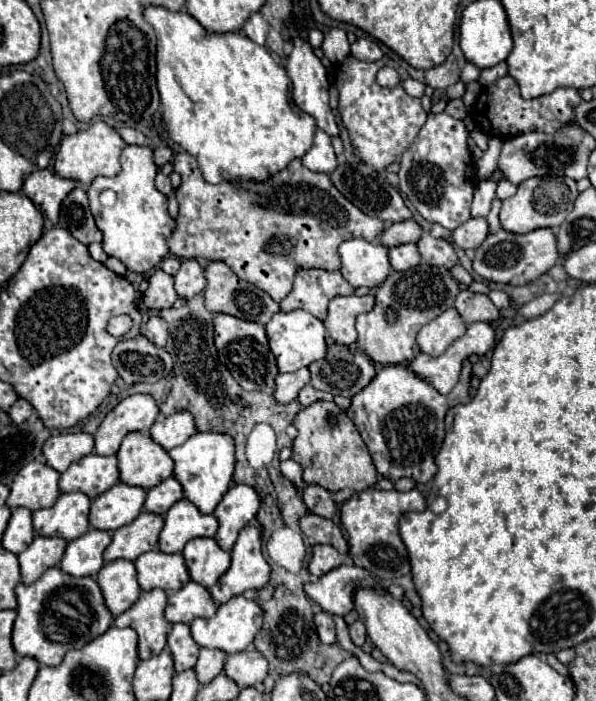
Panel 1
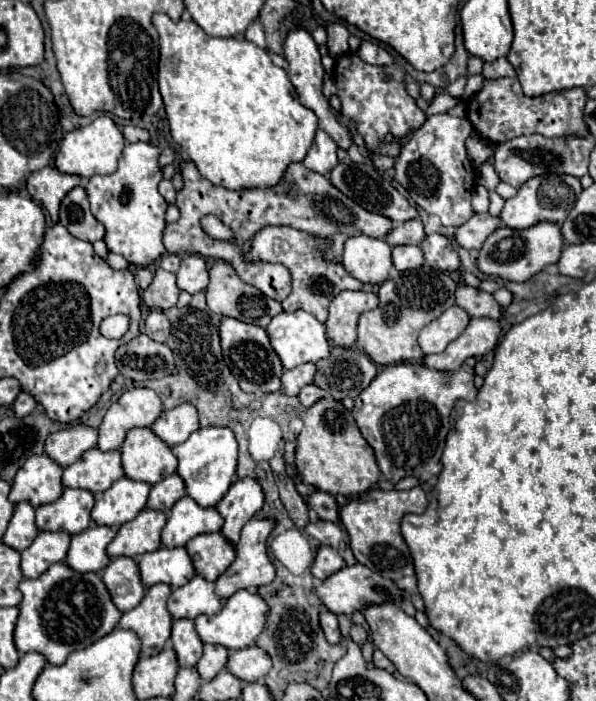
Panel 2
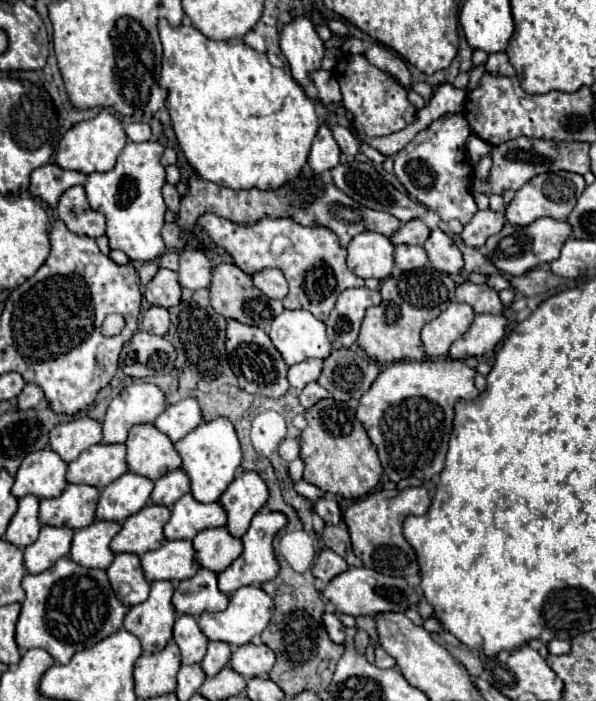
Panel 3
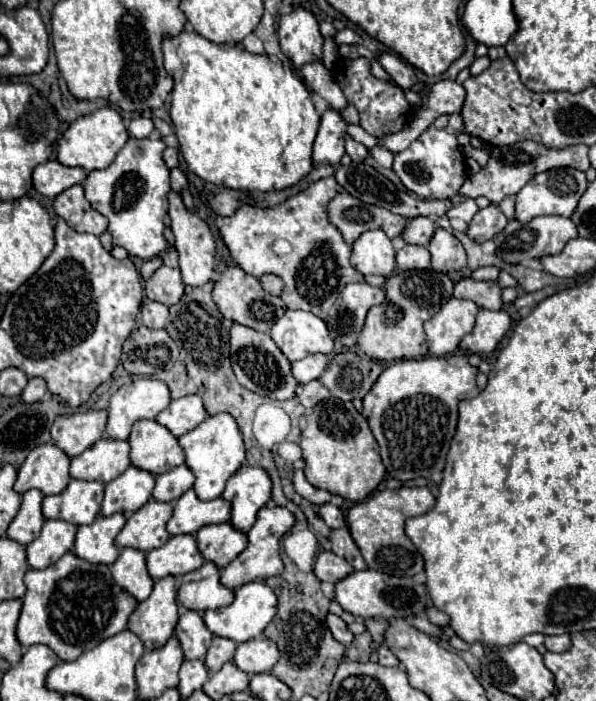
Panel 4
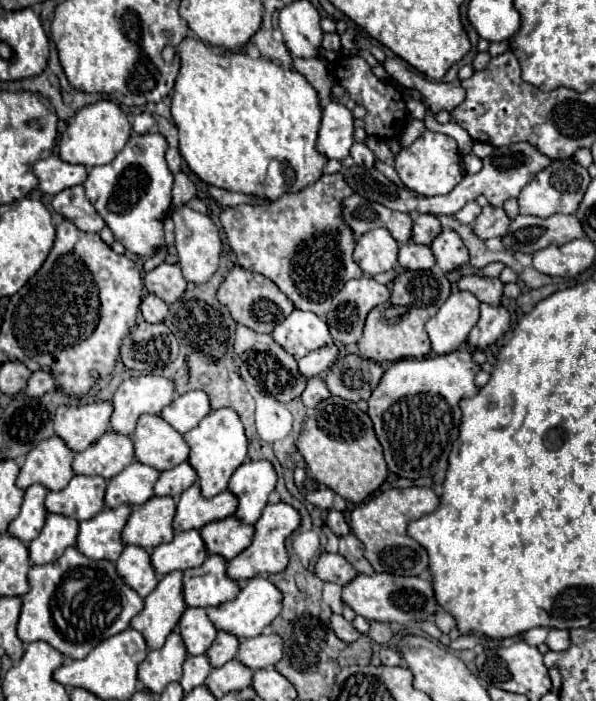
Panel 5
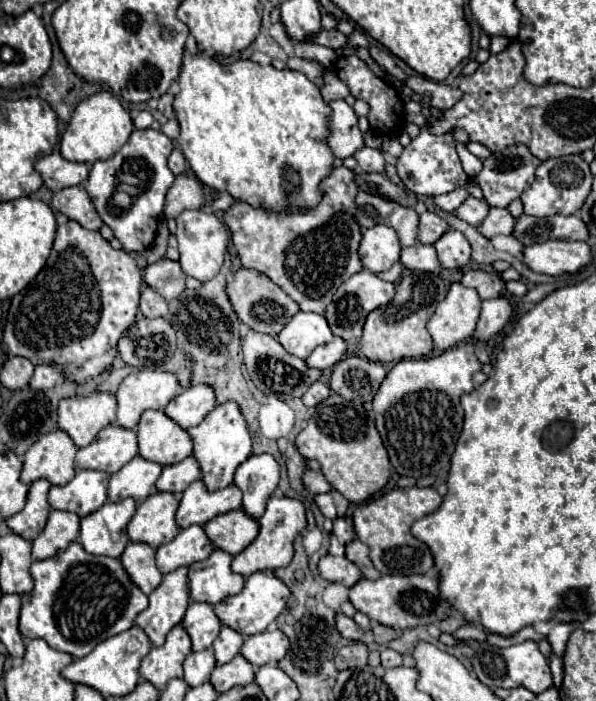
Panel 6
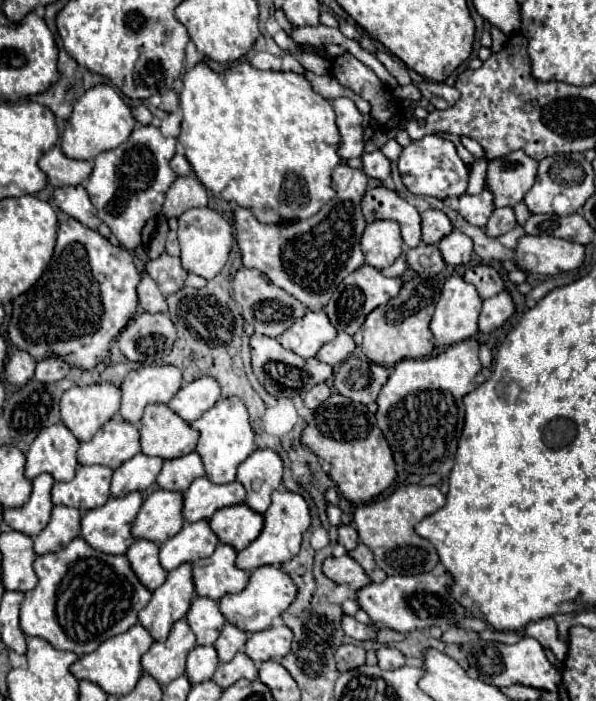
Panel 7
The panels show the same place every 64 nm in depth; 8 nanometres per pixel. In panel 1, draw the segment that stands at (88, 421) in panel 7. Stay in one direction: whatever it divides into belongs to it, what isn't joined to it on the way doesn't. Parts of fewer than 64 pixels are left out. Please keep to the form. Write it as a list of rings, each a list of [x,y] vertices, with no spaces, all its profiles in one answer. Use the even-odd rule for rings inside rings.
[[[64,432],[64,434],[48,438],[42,446],[46,466],[54,468],[60,474],[72,462],[84,458],[90,452],[94,452],[94,436],[86,434],[86,432],[76,432],[76,434]]]

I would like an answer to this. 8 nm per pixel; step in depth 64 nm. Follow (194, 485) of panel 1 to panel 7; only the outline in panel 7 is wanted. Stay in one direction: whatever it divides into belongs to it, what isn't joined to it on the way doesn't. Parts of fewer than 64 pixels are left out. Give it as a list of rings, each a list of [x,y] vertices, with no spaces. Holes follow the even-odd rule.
[[[234,396],[232,398],[220,398],[214,404],[214,408],[210,408],[200,420],[192,422],[190,426],[200,432],[196,452],[202,458],[208,480],[214,484],[232,482],[240,462],[244,462],[256,450],[254,432],[250,428],[250,420],[248,420],[248,410],[244,408],[242,400],[236,400]]]

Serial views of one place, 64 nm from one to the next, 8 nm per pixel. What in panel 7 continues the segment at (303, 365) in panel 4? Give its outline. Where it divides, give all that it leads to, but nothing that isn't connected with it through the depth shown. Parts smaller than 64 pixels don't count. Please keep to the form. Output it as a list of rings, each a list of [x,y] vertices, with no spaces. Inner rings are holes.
[[[340,332],[332,342],[324,344],[314,358],[316,358],[318,362],[336,366],[336,364],[340,364],[348,354],[352,354],[354,348],[356,348],[354,338],[352,338],[352,336],[344,336],[344,332]]]

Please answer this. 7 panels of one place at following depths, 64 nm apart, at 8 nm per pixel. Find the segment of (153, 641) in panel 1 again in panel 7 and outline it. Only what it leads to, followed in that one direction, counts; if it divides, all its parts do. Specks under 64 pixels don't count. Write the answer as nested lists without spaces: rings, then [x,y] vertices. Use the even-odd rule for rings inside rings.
[[[186,562],[168,572],[166,582],[152,592],[148,606],[138,614],[138,622],[156,642],[164,642],[172,624],[186,616],[192,598],[192,566]]]

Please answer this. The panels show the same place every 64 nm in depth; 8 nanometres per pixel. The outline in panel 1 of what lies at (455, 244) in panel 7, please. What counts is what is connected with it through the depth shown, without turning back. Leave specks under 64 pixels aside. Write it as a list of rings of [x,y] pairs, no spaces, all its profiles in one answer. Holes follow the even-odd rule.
[[[422,234],[422,238],[416,242],[416,246],[418,246],[418,252],[420,252],[422,260],[432,264],[432,266],[452,268],[458,262],[454,248],[442,238],[434,238],[430,234]]]

